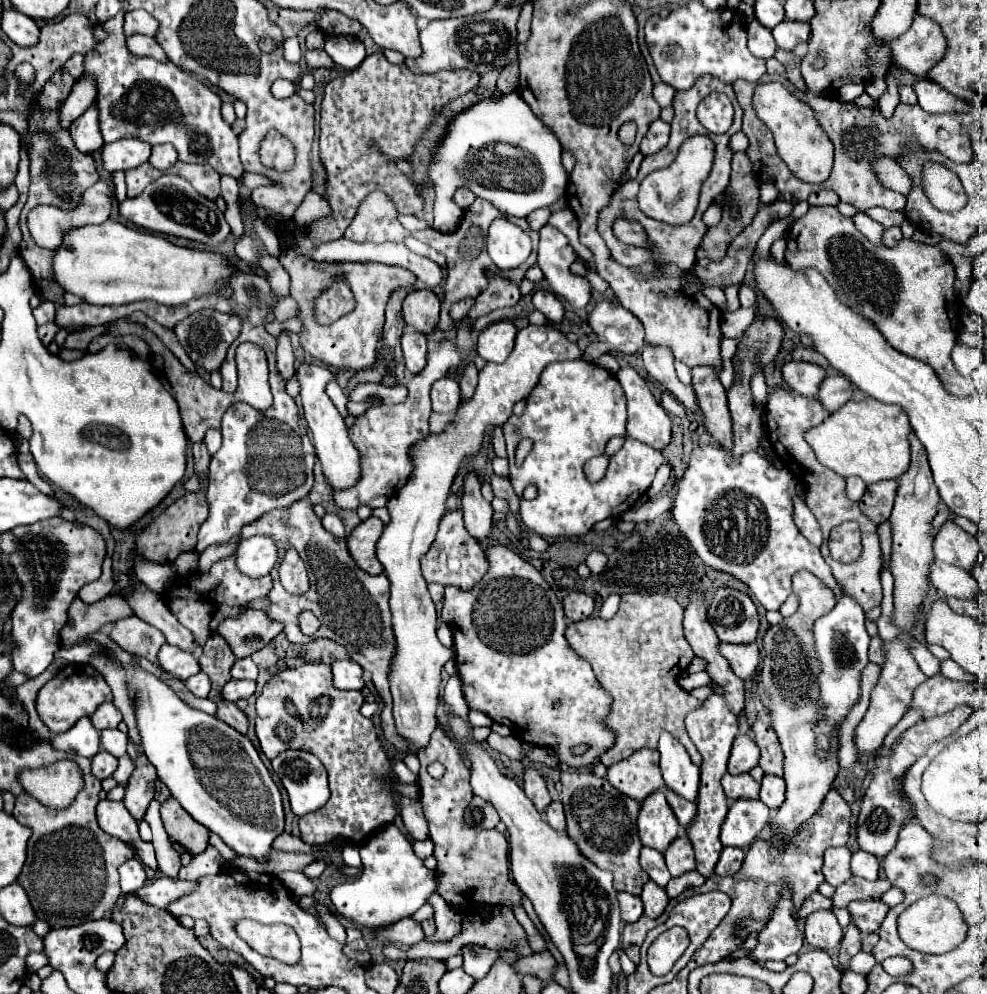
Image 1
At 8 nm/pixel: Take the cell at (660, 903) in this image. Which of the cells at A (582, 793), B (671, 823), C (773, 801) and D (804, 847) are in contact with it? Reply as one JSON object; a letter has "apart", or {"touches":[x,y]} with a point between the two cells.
{"A":{"touches":[643,886]},"B":"apart","C":"apart","D":{"touches":[660,915]}}

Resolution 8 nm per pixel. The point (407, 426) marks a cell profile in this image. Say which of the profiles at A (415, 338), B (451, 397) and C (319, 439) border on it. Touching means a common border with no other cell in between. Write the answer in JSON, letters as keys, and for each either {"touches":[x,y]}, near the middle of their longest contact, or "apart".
{"A":{"touches":[424,365]},"B":{"touches":[431,403]},"C":{"touches":[359,463]}}

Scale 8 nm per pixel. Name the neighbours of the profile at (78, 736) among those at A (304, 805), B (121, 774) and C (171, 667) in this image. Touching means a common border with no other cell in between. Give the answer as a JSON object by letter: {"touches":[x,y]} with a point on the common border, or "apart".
{"A":"apart","B":"apart","C":"apart"}

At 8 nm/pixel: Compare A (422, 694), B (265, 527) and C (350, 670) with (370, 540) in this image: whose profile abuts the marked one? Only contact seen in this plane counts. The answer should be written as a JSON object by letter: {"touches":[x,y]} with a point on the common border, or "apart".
{"A":{"touches":[376,553]},"B":{"touches":[356,563]},"C":"apart"}

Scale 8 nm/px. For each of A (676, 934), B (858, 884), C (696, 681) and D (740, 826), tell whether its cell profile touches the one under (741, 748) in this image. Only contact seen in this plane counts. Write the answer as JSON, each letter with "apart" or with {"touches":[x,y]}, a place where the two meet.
{"A":"apart","B":"apart","C":"apart","D":"apart"}

